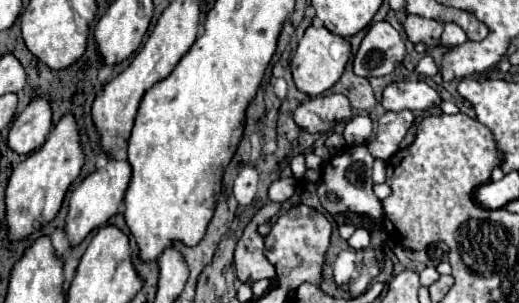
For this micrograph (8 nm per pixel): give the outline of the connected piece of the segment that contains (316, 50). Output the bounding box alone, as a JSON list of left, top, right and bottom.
[291,25,351,97]

